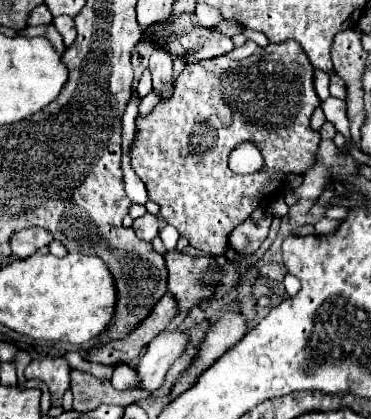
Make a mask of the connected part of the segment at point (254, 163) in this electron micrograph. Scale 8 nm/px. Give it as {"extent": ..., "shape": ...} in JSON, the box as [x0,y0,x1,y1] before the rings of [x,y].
{"extent":[229,144,261,172],"shape":[[[253,144],[237,146],[229,156],[229,168],[233,172],[255,172],[261,164],[261,154]]]}

